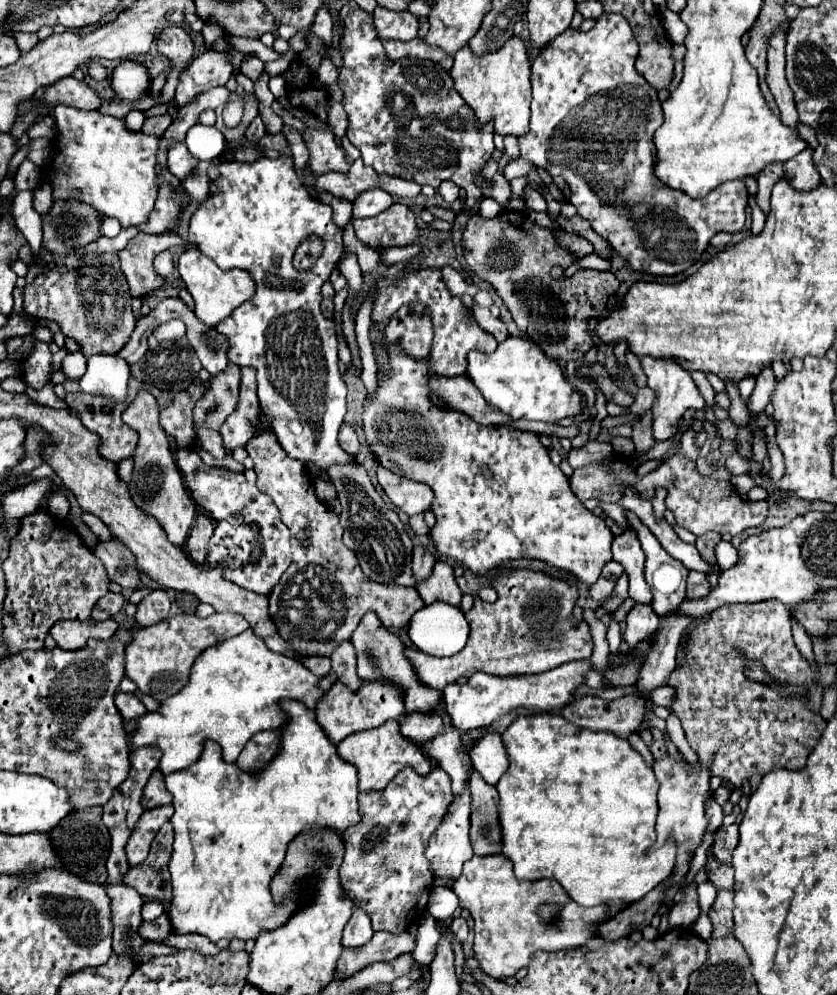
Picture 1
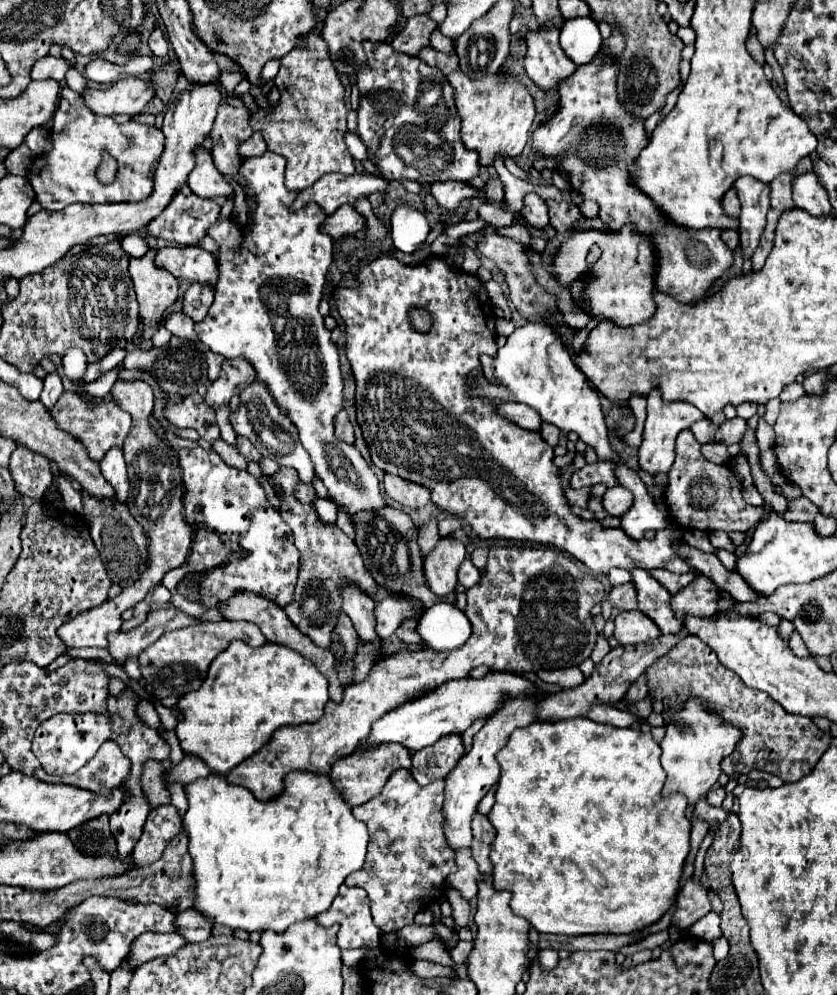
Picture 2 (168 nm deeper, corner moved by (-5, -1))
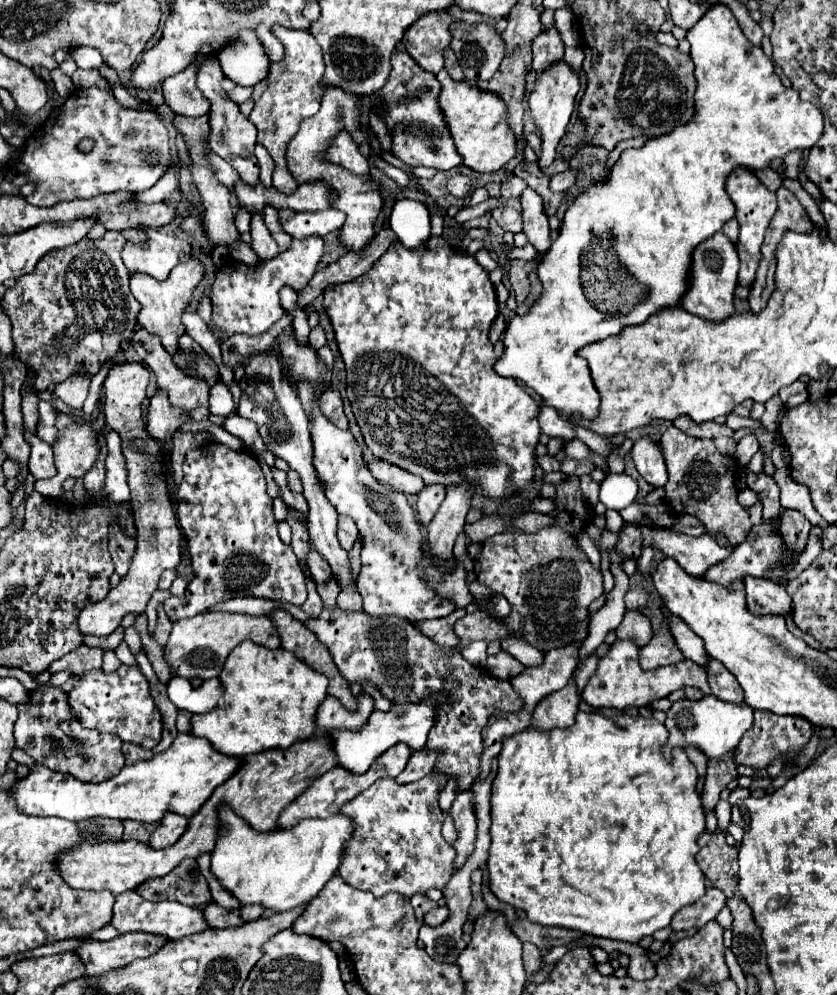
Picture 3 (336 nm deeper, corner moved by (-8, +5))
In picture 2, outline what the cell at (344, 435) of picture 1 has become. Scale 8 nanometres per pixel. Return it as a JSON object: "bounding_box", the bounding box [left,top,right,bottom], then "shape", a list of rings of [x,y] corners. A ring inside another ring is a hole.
{"bounding_box":[335,410,355,444],"shape":[[[341,410],[335,418],[335,434],[337,438],[341,438],[343,442],[349,442],[349,444],[355,444],[355,434],[353,434],[353,426],[347,418],[347,412]]]}

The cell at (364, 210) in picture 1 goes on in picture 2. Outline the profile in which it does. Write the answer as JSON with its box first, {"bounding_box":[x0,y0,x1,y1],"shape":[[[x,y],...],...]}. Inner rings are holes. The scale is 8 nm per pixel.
{"bounding_box":[323,206,365,238],"shape":[[[341,206],[335,214],[331,214],[323,222],[323,230],[333,238],[341,238],[345,234],[361,232],[363,224],[365,224],[365,216],[363,214],[359,214],[353,206]]]}

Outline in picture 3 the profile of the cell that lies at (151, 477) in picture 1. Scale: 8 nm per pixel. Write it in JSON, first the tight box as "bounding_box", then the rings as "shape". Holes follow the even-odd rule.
{"bounding_box":[78,362,182,636],"shape":[[[124,362],[112,366],[104,380],[104,390],[106,390],[106,400],[104,400],[104,428],[116,430],[122,438],[122,454],[126,458],[128,466],[128,486],[132,492],[130,504],[132,504],[132,514],[134,514],[134,524],[136,524],[136,554],[130,564],[130,570],[126,576],[122,576],[120,584],[108,592],[108,596],[92,606],[86,606],[80,616],[78,616],[78,626],[82,634],[92,634],[92,636],[106,636],[114,628],[120,626],[120,620],[126,614],[142,614],[150,596],[158,588],[160,574],[168,568],[176,568],[180,564],[180,540],[182,534],[176,526],[176,514],[174,506],[170,502],[168,486],[164,476],[164,452],[162,444],[154,440],[144,426],[144,416],[142,416],[142,400],[146,398],[146,388],[148,388],[148,378],[150,372],[146,366],[138,362]]]}

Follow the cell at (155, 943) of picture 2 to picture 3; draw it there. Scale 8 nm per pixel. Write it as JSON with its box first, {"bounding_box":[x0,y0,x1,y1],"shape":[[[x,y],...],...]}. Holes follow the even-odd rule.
{"bounding_box":[74,932,166,978],"shape":[[[136,932],[122,934],[108,942],[82,940],[82,944],[74,952],[80,954],[80,960],[84,964],[84,978],[96,978],[114,968],[122,968],[124,964],[132,964],[132,960],[136,958],[150,956],[152,952],[156,952],[156,948],[162,948],[164,944],[166,938],[162,936]]]}

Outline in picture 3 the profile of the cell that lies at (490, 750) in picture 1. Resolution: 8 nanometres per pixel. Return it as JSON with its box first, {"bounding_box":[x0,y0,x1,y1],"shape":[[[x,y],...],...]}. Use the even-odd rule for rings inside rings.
{"bounding_box":[450,792,476,870],"shape":[[[472,792],[456,796],[456,800],[450,806],[450,816],[458,830],[458,838],[452,844],[452,848],[456,850],[456,860],[452,862],[452,870],[460,870],[460,866],[464,866],[464,860],[468,860],[476,842],[476,816],[474,816]]]}

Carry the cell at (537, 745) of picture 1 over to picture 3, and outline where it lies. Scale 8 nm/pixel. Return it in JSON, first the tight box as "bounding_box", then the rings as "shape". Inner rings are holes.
{"bounding_box":[488,712,706,942],"shape":[[[578,712],[576,714],[576,724],[572,728],[554,728],[554,730],[548,730],[548,732],[540,732],[540,730],[524,730],[524,732],[518,732],[510,738],[504,740],[504,746],[502,746],[502,752],[498,756],[498,774],[494,778],[494,784],[492,784],[492,826],[490,826],[490,850],[488,850],[488,876],[490,876],[490,890],[496,894],[498,900],[514,906],[514,908],[520,908],[526,912],[528,920],[530,922],[538,922],[538,924],[546,924],[546,926],[562,926],[562,928],[568,928],[568,930],[578,930],[582,934],[592,934],[592,936],[602,936],[602,938],[614,938],[614,940],[624,940],[624,942],[640,942],[644,936],[652,936],[656,930],[660,928],[666,928],[672,920],[672,916],[682,908],[682,906],[688,906],[688,904],[694,904],[700,896],[704,896],[706,892],[706,886],[704,886],[704,874],[700,870],[700,866],[696,864],[696,852],[698,852],[698,836],[704,832],[704,808],[702,808],[702,800],[700,800],[700,794],[696,790],[698,786],[698,772],[696,768],[692,766],[692,762],[688,760],[686,752],[682,750],[676,750],[672,752],[672,760],[666,760],[664,758],[664,752],[662,748],[666,746],[668,742],[668,730],[662,722],[658,722],[656,718],[642,718],[642,716],[626,716],[626,714],[620,714],[620,716],[604,716],[604,714],[596,714],[596,712]]]}

